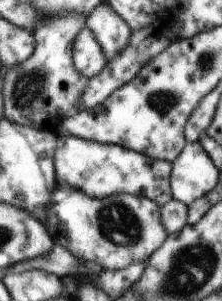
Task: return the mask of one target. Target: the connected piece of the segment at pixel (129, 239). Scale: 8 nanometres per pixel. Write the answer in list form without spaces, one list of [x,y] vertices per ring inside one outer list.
[[[57,184],[51,193],[51,207],[47,207],[45,217],[47,230],[55,244],[68,248],[77,259],[107,270],[146,263],[164,245],[169,235],[156,200],[135,194],[93,199],[77,188]]]

